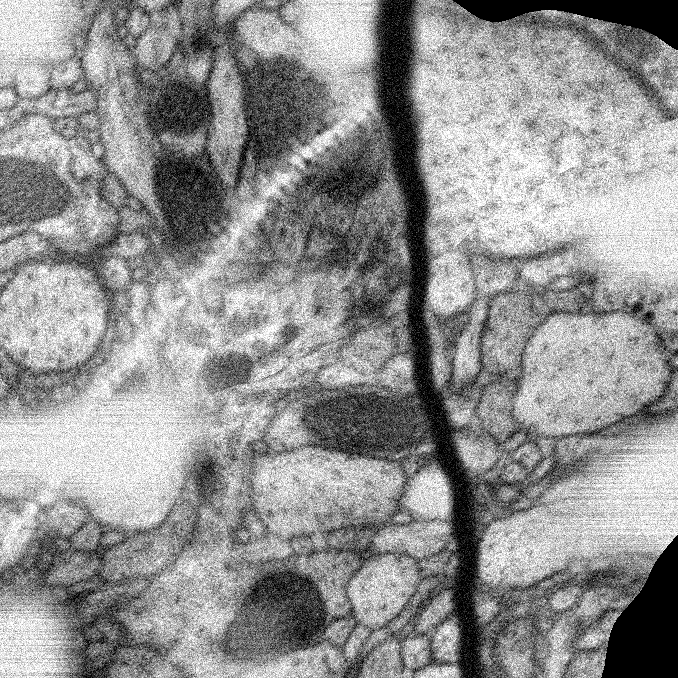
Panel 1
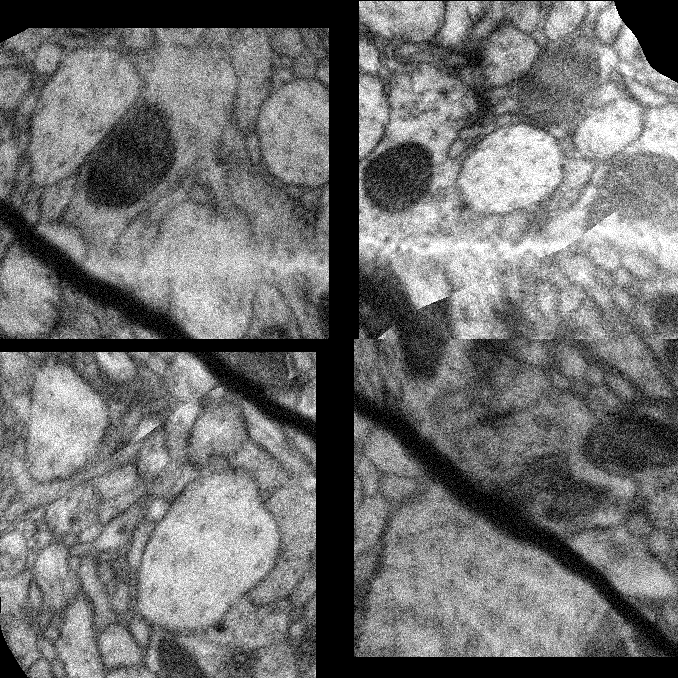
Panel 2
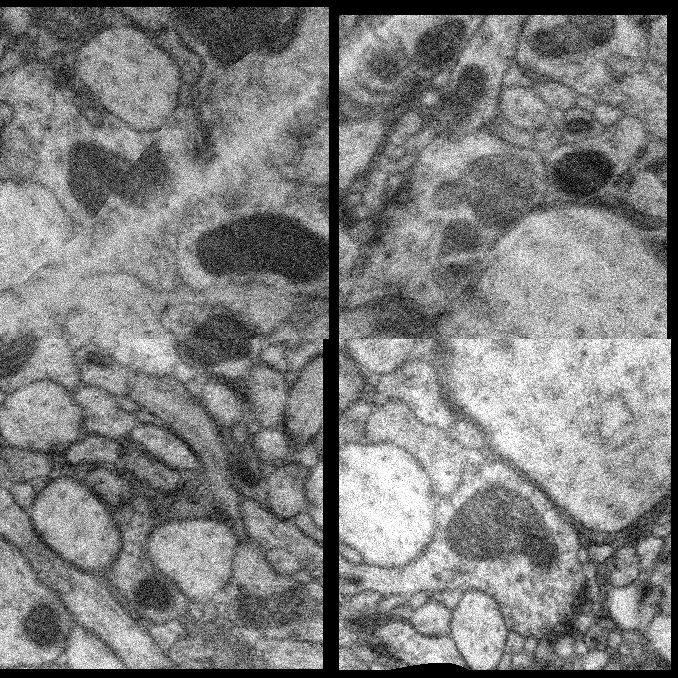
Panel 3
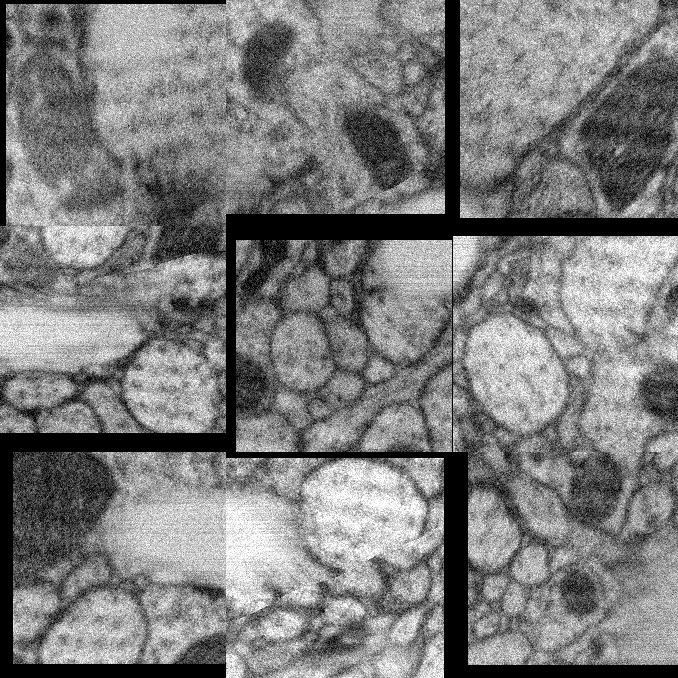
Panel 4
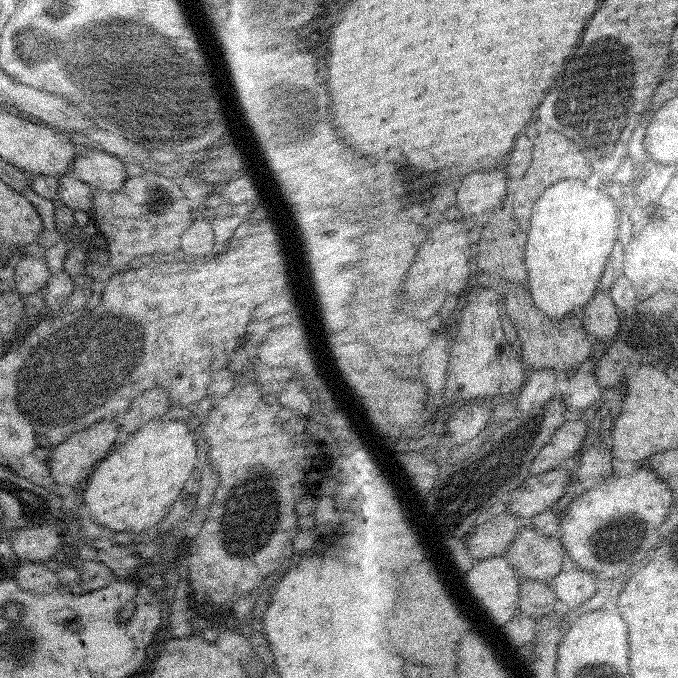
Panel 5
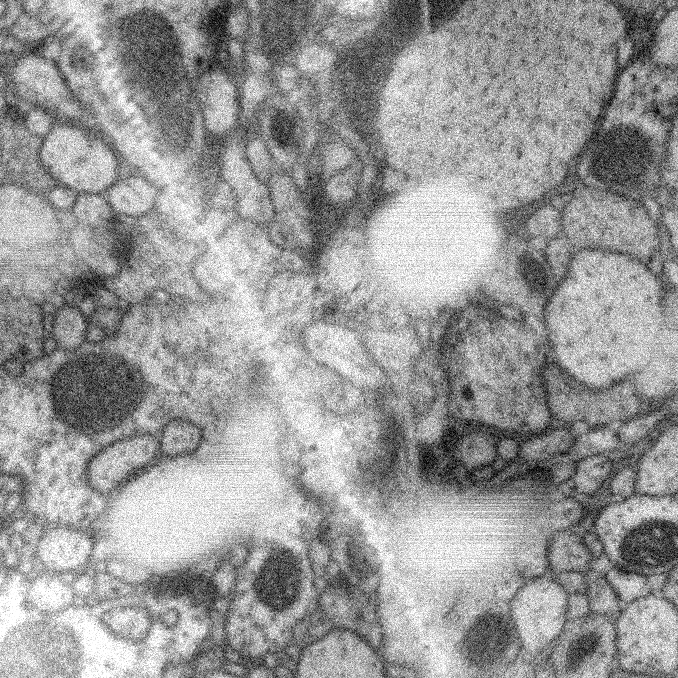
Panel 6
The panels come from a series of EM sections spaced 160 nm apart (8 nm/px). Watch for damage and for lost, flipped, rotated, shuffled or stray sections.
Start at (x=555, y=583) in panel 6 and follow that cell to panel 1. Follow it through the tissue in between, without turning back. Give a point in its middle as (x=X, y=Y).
(x=382, y=590)

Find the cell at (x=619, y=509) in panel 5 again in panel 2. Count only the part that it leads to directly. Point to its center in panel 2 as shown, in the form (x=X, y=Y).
(x=24, y=295)

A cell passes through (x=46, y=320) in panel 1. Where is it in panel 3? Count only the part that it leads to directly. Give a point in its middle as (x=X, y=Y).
(x=126, y=69)

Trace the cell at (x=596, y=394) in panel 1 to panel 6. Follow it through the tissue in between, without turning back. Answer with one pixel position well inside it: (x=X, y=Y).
(x=611, y=321)

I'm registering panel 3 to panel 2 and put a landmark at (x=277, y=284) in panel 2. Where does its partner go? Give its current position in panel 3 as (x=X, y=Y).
(x=161, y=308)

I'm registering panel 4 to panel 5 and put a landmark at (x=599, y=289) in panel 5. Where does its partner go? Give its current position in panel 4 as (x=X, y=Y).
(x=422, y=556)

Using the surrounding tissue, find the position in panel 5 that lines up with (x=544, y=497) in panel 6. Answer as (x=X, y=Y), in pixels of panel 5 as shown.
(x=502, y=476)

